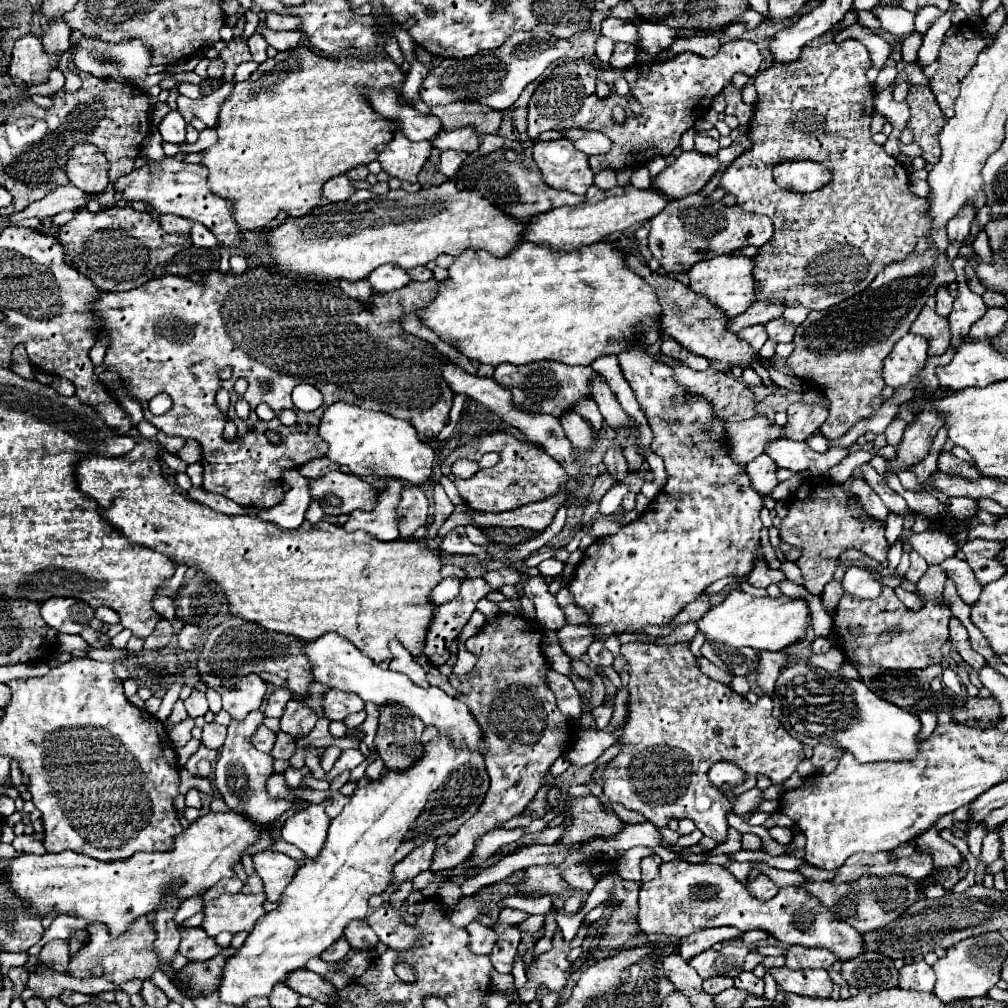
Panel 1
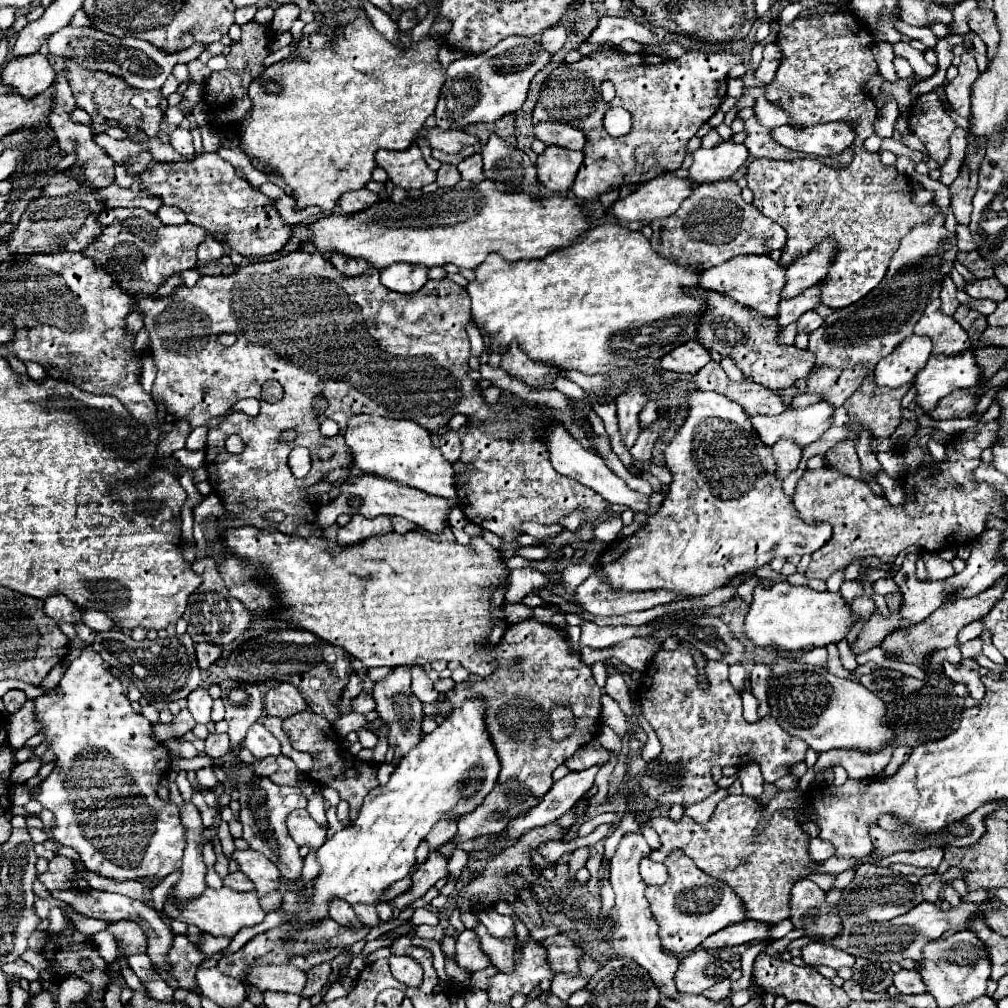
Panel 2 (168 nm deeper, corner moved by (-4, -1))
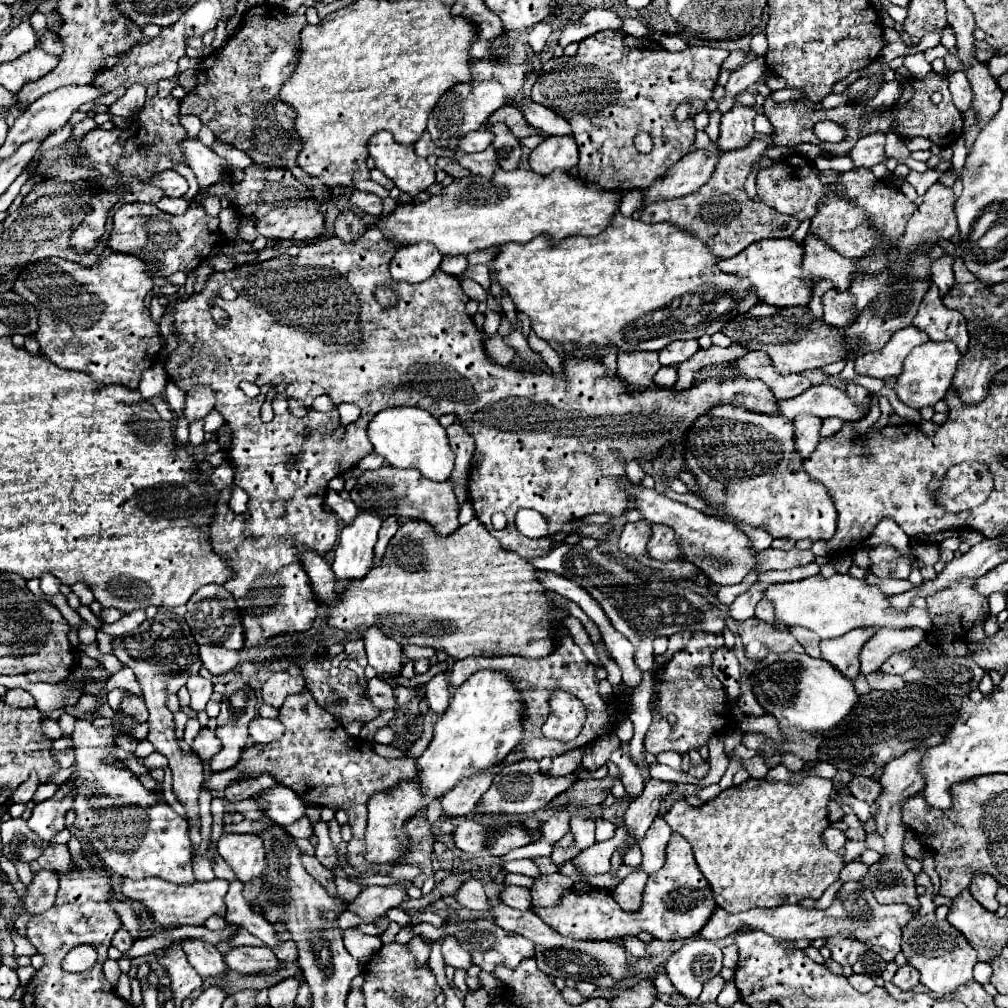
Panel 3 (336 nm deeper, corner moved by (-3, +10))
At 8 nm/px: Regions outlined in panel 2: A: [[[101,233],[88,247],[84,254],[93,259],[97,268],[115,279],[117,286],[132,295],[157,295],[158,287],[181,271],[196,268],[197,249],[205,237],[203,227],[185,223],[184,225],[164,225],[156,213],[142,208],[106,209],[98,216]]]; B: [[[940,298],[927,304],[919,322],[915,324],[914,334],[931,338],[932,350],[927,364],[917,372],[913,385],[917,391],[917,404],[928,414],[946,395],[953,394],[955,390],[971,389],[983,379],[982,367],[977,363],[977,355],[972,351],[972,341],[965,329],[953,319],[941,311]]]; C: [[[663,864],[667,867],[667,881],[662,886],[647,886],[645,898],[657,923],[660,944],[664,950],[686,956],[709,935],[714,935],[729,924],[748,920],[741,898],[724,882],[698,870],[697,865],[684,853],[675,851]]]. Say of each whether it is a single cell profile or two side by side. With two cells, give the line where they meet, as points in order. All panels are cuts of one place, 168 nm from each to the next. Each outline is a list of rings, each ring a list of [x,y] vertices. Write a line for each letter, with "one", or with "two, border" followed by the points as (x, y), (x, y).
A: one
B: two, border (970, 349), (953, 355), (932, 354)
C: one

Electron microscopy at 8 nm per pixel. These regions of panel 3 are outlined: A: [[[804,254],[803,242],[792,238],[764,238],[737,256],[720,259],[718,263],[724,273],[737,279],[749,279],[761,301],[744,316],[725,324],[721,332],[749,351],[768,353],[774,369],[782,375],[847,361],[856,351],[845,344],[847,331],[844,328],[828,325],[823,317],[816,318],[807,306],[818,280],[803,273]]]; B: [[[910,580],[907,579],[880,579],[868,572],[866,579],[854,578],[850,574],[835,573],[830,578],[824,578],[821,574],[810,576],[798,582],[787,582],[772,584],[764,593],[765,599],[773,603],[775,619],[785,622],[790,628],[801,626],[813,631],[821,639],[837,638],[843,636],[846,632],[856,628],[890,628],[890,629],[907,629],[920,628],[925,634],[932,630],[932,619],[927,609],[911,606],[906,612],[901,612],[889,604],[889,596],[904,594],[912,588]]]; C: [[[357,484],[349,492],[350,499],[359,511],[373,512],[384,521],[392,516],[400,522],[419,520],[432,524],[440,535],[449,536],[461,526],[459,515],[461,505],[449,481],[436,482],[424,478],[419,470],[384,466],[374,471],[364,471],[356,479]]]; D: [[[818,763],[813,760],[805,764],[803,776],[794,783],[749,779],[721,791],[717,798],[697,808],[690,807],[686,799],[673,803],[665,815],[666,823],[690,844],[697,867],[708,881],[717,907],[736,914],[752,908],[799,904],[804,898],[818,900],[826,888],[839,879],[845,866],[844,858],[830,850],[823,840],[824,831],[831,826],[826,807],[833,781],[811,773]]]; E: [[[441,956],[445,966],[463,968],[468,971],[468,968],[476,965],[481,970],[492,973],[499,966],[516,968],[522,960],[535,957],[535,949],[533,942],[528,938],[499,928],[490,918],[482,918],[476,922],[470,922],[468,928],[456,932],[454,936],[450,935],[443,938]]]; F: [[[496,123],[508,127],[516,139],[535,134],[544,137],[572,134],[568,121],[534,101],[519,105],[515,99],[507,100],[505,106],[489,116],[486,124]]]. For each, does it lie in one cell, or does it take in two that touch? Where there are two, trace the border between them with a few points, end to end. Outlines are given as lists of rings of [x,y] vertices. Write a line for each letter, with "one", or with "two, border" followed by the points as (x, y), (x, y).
A: two, border (761, 302), (763, 301), (778, 307), (806, 306)
B: two, border (866, 580), (876, 584), (889, 595)
C: one
D: one
E: two, border (454, 936), (469, 955), (472, 965)
F: two, border (506, 105), (513, 105), (531, 125), (549, 134)

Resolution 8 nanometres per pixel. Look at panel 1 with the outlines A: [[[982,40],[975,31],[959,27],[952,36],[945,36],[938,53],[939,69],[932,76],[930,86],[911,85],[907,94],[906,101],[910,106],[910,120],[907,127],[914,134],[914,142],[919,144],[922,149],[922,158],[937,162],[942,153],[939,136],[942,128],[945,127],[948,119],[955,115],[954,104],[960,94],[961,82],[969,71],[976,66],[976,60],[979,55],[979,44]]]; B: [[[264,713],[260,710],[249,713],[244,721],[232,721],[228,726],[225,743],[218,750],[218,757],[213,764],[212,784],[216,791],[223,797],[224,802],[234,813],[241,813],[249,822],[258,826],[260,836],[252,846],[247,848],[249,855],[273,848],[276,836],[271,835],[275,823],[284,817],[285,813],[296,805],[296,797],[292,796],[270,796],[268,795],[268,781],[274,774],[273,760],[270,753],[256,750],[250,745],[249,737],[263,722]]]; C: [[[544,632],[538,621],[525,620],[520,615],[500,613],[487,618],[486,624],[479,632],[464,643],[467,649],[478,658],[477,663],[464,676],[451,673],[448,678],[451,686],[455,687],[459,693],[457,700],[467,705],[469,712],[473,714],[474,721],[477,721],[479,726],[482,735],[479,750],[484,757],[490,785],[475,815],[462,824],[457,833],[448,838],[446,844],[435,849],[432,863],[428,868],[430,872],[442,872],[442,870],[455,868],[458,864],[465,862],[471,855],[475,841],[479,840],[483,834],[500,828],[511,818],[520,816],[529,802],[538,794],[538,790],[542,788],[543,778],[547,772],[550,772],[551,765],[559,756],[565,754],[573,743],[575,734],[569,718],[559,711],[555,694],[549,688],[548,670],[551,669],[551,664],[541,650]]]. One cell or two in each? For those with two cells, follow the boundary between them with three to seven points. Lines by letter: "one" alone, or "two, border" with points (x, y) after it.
A: two, border (930, 86), (936, 102), (948, 118)
B: one
C: one

